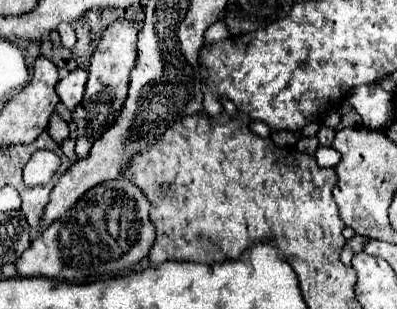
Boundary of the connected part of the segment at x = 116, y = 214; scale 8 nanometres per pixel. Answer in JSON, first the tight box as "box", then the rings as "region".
{"box":[16,180,156,282],"region":[[[130,180],[102,182],[32,240],[30,248],[18,258],[16,272],[18,276],[44,276],[66,282],[94,282],[106,274],[118,276],[148,256],[154,244],[156,232],[148,220],[148,210],[150,202]]]}

